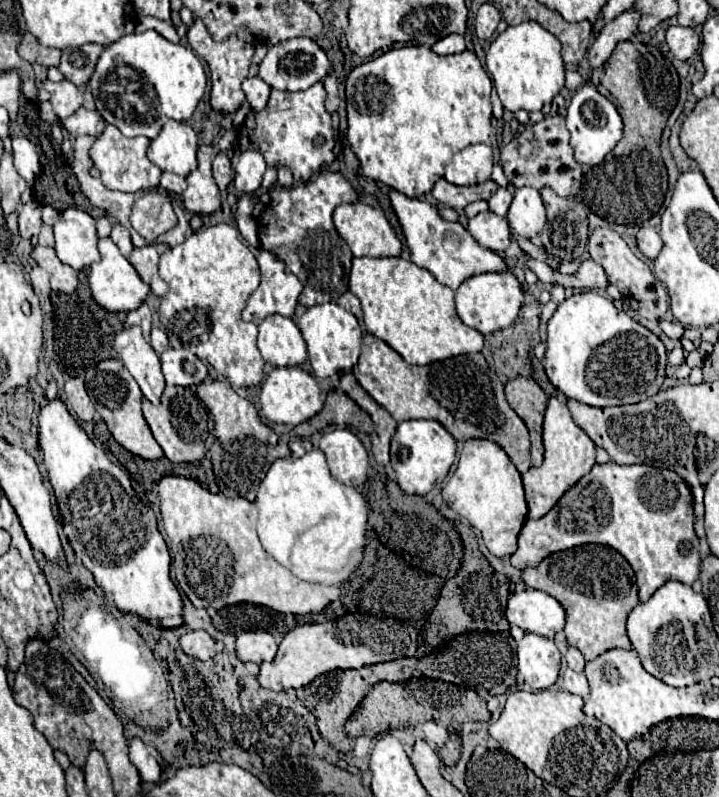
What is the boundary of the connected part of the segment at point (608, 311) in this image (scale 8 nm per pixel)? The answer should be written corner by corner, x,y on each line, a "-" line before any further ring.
597,291
567,297
549,319
543,367
549,381
567,397
607,407
639,403
655,395
665,379
667,353
659,337
633,321

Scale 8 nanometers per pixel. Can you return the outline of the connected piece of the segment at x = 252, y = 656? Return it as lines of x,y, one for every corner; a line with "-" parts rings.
243,631
237,637
237,657
241,661
273,661
277,653
277,641
269,631

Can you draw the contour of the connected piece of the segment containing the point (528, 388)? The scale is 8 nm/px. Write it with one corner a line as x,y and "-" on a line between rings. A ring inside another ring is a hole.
517,377
505,385
505,397
531,433
531,461
535,467
539,467
543,463
541,425
547,407
547,395
533,379

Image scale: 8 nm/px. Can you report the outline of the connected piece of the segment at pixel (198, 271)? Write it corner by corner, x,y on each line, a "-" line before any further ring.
227,223
195,231
181,245
161,255
159,277
169,285
169,293
161,299
159,315
171,347
177,347
179,333
185,333
185,347
209,361
233,387
259,385
265,361
255,343
257,325
241,319
249,295
259,287
259,265
239,239
239,231

